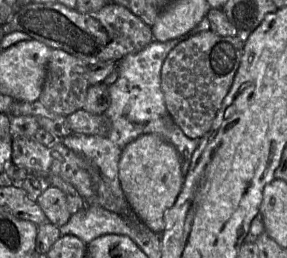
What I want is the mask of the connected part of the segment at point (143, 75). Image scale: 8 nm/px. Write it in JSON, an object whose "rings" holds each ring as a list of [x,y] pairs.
{"rings":[[[205,16],[194,29],[181,37],[166,42],[153,40],[142,51],[125,56],[117,67],[119,68],[118,79],[109,86],[110,103],[104,112],[112,124],[109,134],[98,136],[73,133],[69,136],[56,139],[60,140],[70,150],[88,160],[99,172],[101,178],[109,186],[115,197],[125,198],[118,173],[121,153],[127,144],[141,135],[155,134],[171,144],[179,154],[182,174],[185,176],[188,172],[193,152],[198,146],[200,139],[187,137],[173,122],[165,105],[161,89],[160,72],[165,58],[179,42],[209,29],[209,20]]]}

